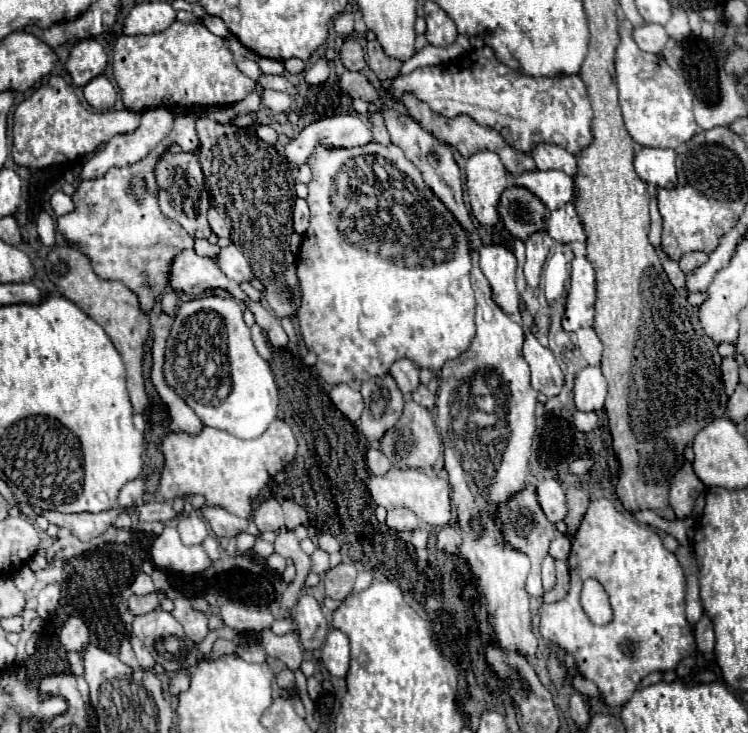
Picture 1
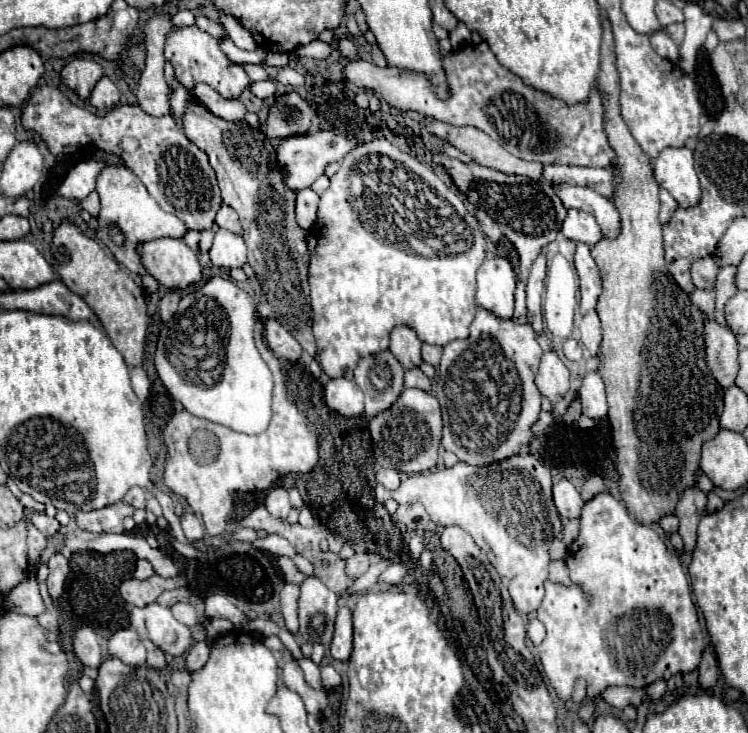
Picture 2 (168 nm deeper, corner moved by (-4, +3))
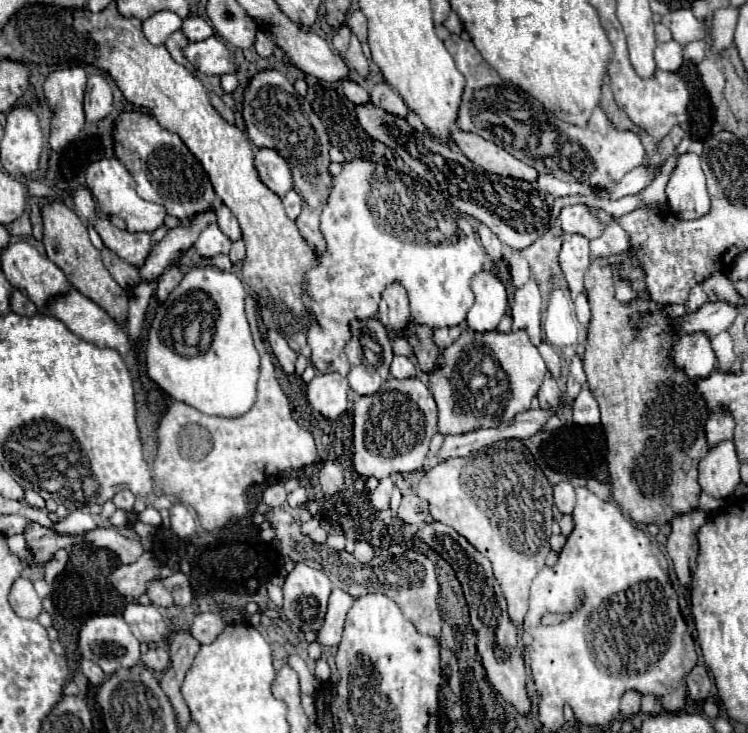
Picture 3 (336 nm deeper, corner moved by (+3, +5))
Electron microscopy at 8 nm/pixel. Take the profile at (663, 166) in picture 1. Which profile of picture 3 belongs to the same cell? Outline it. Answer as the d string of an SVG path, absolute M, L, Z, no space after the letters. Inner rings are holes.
M696 154L678 158L676 170L666 186L670 210L680 220L696 220L710 212L710 194L706 190L706 176Z

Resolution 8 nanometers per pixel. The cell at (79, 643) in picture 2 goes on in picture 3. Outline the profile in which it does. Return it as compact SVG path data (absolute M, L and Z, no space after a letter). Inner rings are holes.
M82 660L82 674L94 684L94 686L100 686L106 678L106 674L102 672L102 668L98 668L94 662L90 660Z

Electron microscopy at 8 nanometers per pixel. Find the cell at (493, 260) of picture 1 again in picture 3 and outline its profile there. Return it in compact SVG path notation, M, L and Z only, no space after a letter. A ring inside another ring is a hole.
M480 272L472 280L472 290L476 294L476 302L466 316L466 324L474 332L496 330L508 306L504 284L492 272Z

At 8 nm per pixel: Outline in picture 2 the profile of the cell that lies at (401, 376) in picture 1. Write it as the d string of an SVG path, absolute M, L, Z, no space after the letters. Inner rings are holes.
M395 328L391 332L391 346L389 346L391 354L401 362L401 366L405 370L409 370L409 366L421 366L423 358L421 358L421 342L415 336L415 332L411 328Z

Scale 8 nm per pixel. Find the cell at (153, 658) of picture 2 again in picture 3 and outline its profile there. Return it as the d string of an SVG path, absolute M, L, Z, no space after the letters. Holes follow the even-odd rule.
M154 648L154 650L148 650L144 656L142 656L142 662L150 668L150 670L166 670L170 666L170 654L164 650L164 648Z

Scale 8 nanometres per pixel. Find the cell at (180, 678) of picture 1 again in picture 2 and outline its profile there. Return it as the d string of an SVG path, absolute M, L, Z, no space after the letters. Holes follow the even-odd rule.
M197 642L197 644L193 644L193 648L191 648L189 654L187 654L185 670L187 670L189 674L201 670L201 668L205 666L207 658L209 658L209 650L211 650L211 648L209 648L205 642Z

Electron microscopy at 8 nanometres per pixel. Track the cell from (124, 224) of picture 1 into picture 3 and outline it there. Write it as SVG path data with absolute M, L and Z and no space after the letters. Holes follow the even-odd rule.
M102 158L102 160L92 162L86 168L86 186L94 194L100 210L108 216L120 216L126 222L128 232L154 232L158 226L164 224L166 210L160 204L142 200L136 194L136 182L132 174L118 158Z

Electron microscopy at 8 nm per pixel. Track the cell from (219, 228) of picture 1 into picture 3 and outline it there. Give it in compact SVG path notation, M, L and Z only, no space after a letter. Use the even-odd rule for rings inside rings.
M222 204L220 208L218 208L218 226L220 226L220 230L232 240L232 242L236 242L236 240L240 240L240 226L238 226L238 220L236 220L236 216Z

